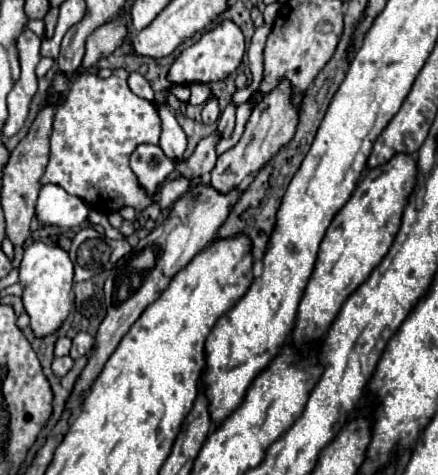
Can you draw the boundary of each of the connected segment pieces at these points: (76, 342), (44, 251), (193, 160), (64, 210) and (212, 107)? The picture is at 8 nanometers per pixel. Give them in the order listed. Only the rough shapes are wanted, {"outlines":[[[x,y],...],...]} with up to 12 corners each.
{"outlines":[[[78,333],[72,339],[70,357],[86,355],[94,347],[94,337]],[[40,241],[20,263],[22,303],[36,337],[72,307],[74,265]],[[218,133],[202,139],[190,159],[184,159],[158,185],[152,195],[160,199],[160,189],[178,177],[210,179],[216,165],[214,145]],[[42,185],[36,217],[42,225],[82,225],[88,205],[58,185]],[[208,99],[202,123],[212,125],[220,115],[218,101]]]}

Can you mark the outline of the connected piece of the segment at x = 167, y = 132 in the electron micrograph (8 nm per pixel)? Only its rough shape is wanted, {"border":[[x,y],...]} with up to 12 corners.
{"border":[[154,99],[162,119],[160,147],[182,161],[186,135],[162,99]]}

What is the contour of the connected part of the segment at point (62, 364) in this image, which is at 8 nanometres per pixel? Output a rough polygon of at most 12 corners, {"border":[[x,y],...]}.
{"border":[[56,357],[52,371],[56,375],[66,375],[74,361],[70,357]]}

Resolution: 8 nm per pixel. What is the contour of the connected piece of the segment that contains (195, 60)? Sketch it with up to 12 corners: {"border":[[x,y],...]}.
{"border":[[222,21],[170,67],[176,85],[226,79],[246,45]]}

